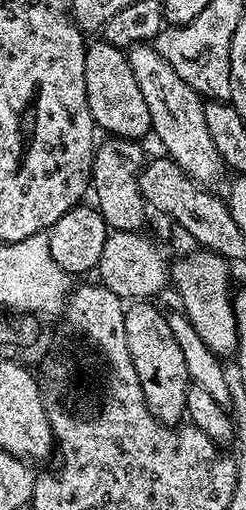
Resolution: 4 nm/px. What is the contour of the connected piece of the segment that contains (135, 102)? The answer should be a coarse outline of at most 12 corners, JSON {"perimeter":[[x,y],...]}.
{"perimeter":[[89,43],[84,81],[95,127],[139,141],[153,131],[129,57]]}

